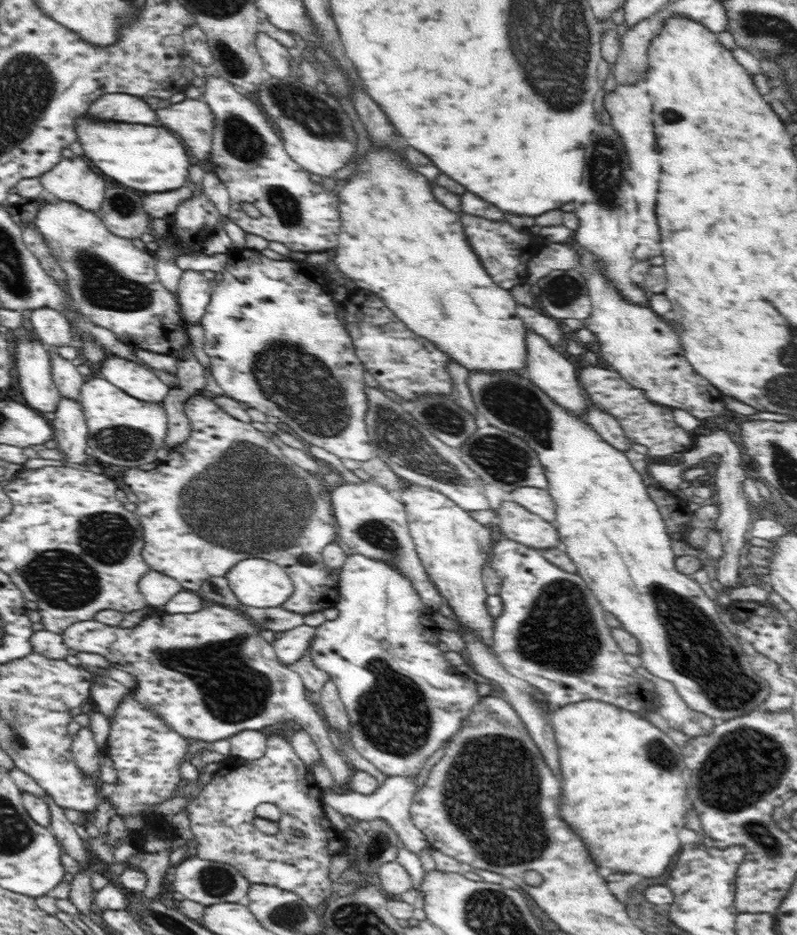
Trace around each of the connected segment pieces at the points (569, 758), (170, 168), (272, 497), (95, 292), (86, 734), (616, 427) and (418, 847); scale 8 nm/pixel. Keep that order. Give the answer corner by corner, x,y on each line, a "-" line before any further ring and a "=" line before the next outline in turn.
604,702
568,704
564,708
550,709
549,717
562,770
562,820
592,850
590,856
596,866
648,879
662,876
672,864
672,858
681,850
678,832
684,828
686,815
692,808
686,802
687,775
682,749
666,733
647,721
644,714
622,710
=
82,114
74,120
74,130
84,150
84,158
96,164
102,174
118,180
120,184
148,194
171,192
185,187
192,157
181,139
166,127
118,124
111,120
104,122
=
202,394
192,396
186,402
186,414
191,425
189,438
178,448
174,447
170,460
150,472
126,470
123,477
124,484
138,500
132,511
138,516
142,528
145,543
142,556
146,564
174,578
186,590
198,590
206,578
226,576
241,560
263,558
282,566
292,579
293,593
281,604
283,609
305,615
334,607
339,595
337,584
341,568
332,572
327,570
323,549
338,540
337,522
330,492
326,494
322,478
314,478
314,474
294,474
282,458
274,458
272,476
272,456
280,456
276,444
272,444
266,434
256,432
252,424
244,424
218,410
218,406
=
44,201
32,221
33,228
42,235
51,255
66,273
65,286
78,312
94,321
94,324
112,330
120,341
131,347
140,347
156,354
178,356
184,347
190,345
186,332
187,323
181,316
177,294
166,290
160,282
155,269
156,258
150,251
138,249
131,240
112,234
105,227
100,215
84,210
72,202
=
81,726
78,732
73,736
72,743
73,762
76,762
78,769
92,777
92,774
100,768
98,757
100,751
94,741
94,734
89,726
=
593,404
587,408
584,420
608,444
623,453
631,448
632,443
624,435
621,425
610,414
596,408
=
387,776
372,794
362,794
350,789
338,791
334,788
324,788
322,794
324,803
346,818
352,818
358,822
369,822
374,819
386,821
398,833
402,842
402,851
421,858
421,852
429,848
429,842
423,832
414,826
411,819
410,809
416,791
416,777

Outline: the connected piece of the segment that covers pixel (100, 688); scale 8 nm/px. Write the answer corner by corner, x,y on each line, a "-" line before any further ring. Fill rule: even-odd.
98,675
95,677
91,687
92,698
94,698
100,714
110,722
116,716
116,710
118,710
118,704
122,702
122,698
128,696
132,690
122,685
119,680

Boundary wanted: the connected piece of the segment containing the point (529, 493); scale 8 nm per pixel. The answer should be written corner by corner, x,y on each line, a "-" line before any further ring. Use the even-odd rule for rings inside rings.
520,487
512,489
510,492
512,502
517,502
520,506
530,512
537,514
547,522
555,522
555,504
551,494
547,489
536,487

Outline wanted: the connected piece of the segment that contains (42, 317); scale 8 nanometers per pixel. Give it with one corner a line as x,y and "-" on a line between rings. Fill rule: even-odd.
38,308
31,313
31,323
37,338
55,348
77,346
71,336
71,324
66,315
51,308

